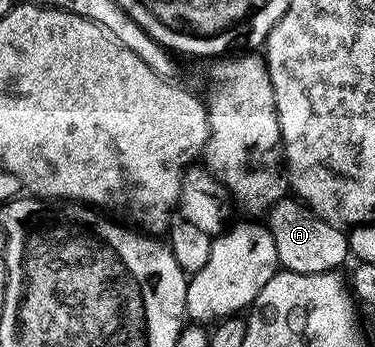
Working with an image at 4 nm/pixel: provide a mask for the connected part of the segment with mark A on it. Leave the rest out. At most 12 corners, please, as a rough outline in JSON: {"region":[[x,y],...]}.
{"region":[[296,197],[267,218],[280,269],[328,274],[346,231]]}

